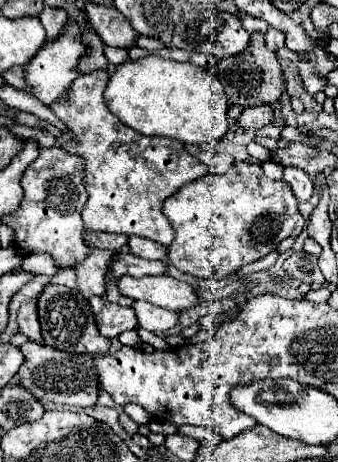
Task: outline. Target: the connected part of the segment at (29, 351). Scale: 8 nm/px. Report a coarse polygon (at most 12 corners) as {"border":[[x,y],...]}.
{"border":[[25,342],[17,384],[45,404],[97,402],[89,354]]}

